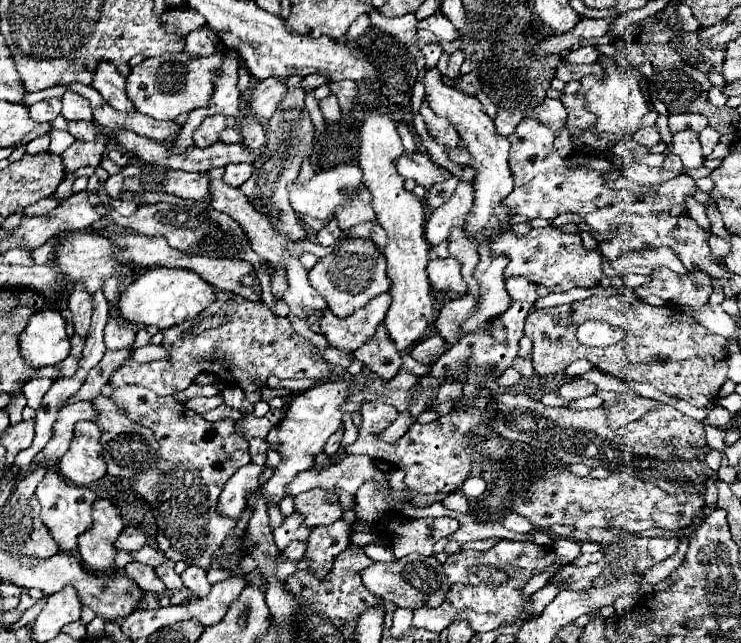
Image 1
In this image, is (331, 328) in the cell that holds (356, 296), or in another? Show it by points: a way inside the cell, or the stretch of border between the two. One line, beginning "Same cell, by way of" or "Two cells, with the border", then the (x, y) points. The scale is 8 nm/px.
Two cells, with the border (327, 308), (336, 317), (344, 319), (344, 317), (352, 315), (354, 311), (367, 305), (374, 297), (388, 292)

